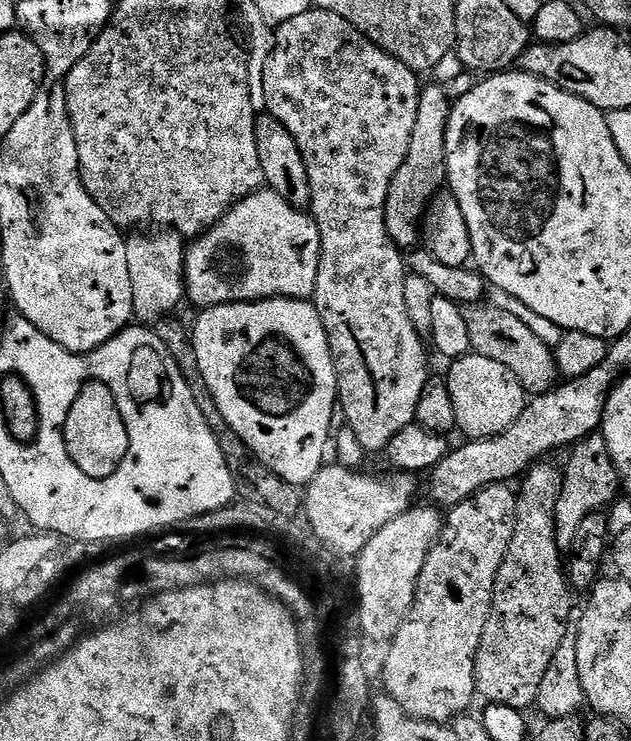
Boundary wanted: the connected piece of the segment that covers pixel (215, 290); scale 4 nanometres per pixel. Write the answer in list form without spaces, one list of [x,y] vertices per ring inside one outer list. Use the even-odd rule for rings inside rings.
[[[261,190],[255,192],[253,196],[247,196],[223,216],[213,228],[203,232],[201,236],[195,237],[187,245],[184,253],[184,290],[189,301],[193,300],[197,304],[197,309],[203,310],[222,306],[223,304],[253,304],[256,300],[275,300],[283,298],[286,300],[308,300],[315,297],[316,283],[318,282],[318,266],[320,265],[320,231],[315,220],[307,211],[292,208],[286,198],[282,198],[277,192],[271,190]]]

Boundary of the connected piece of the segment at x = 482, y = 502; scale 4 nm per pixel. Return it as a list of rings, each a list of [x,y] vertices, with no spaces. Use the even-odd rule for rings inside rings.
[[[491,484],[447,513],[439,541],[430,550],[424,572],[420,575],[416,603],[408,611],[408,619],[401,623],[396,637],[387,645],[383,691],[396,699],[402,710],[416,720],[447,725],[457,716],[465,715],[471,709],[468,707],[472,699],[477,699],[476,655],[490,618],[498,570],[510,550],[516,529],[517,493],[510,489],[508,484]]]

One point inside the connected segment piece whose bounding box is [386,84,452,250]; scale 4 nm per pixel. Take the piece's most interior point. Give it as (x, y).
(425, 172)

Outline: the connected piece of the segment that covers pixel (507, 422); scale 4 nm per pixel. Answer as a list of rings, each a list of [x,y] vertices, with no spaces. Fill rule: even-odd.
[[[469,354],[451,361],[449,368],[452,369],[446,372],[446,379],[457,415],[456,427],[460,432],[465,432],[468,440],[485,440],[514,426],[524,409],[526,393],[518,378],[514,378],[502,362]]]

